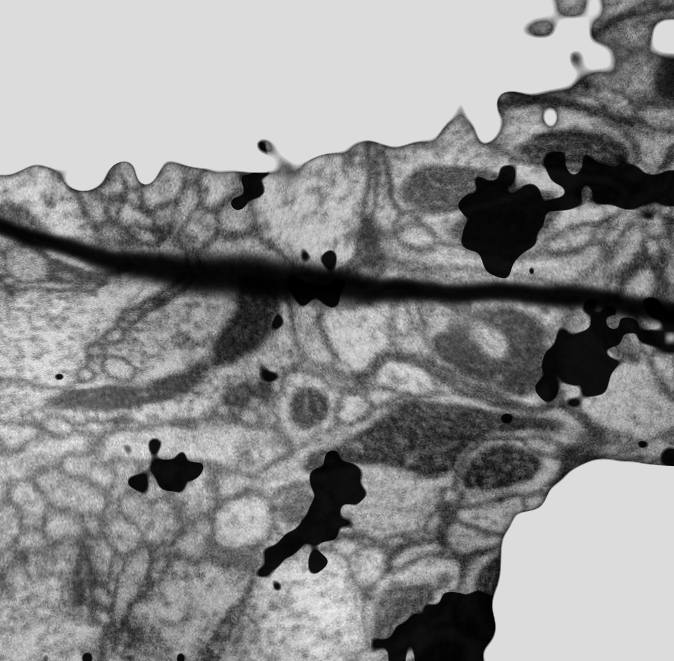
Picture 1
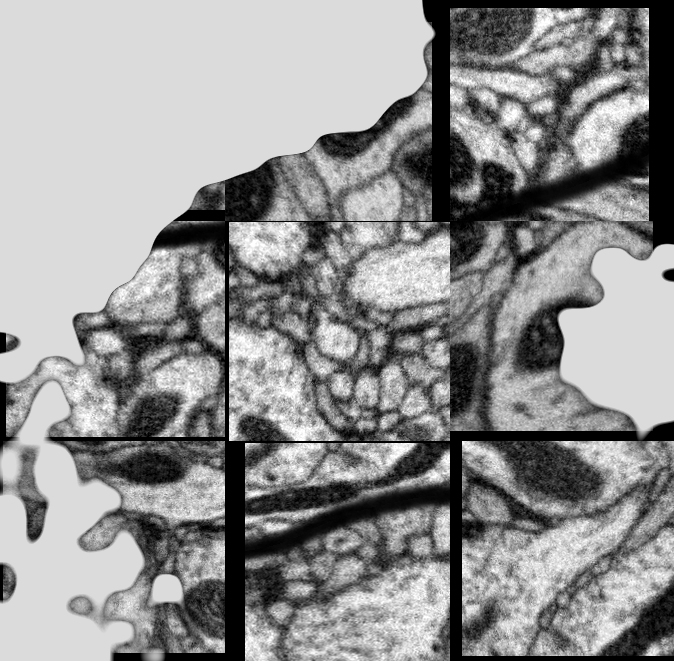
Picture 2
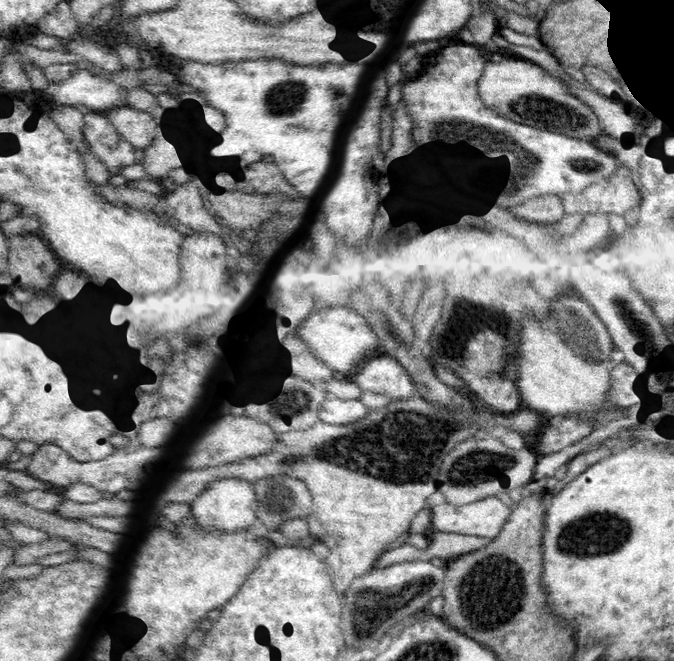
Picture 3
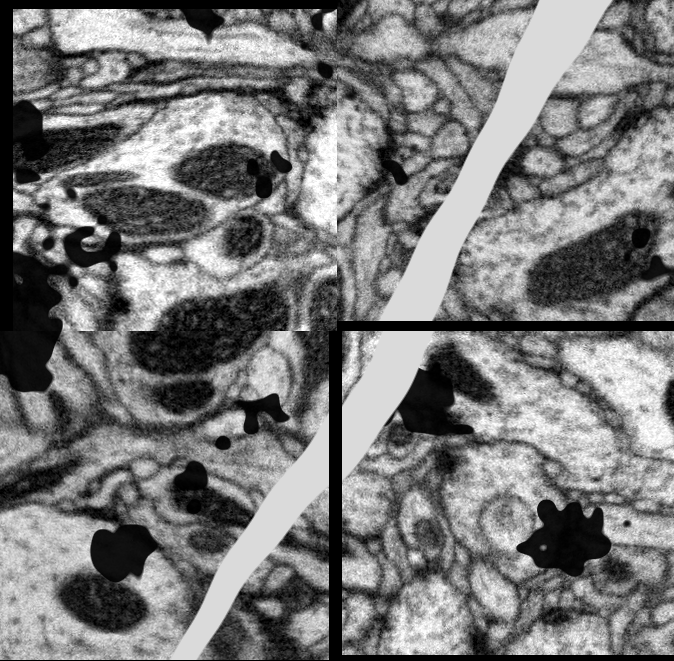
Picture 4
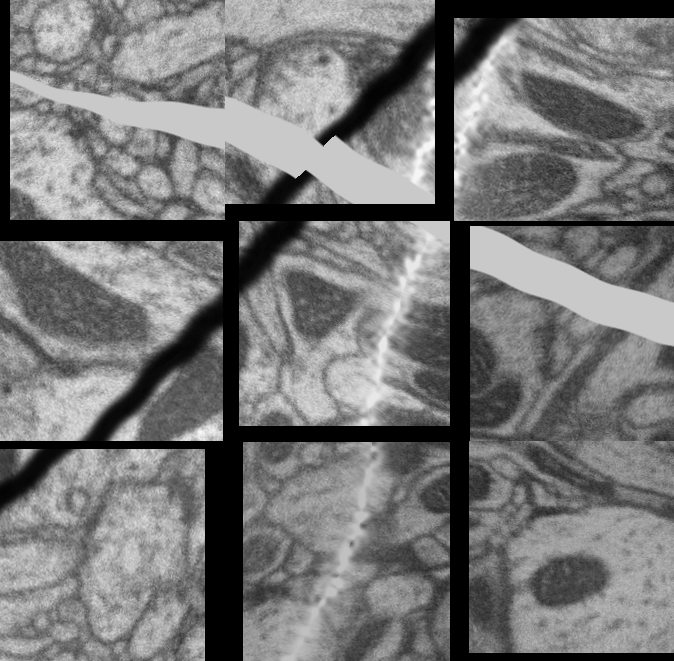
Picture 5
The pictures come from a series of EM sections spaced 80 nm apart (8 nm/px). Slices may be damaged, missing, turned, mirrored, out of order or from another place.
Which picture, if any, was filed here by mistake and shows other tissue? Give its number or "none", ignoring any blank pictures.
none

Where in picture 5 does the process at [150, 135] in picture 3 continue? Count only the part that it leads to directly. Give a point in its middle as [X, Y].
[156, 183]

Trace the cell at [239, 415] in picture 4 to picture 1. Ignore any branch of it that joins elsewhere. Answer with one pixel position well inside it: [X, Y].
[400, 374]

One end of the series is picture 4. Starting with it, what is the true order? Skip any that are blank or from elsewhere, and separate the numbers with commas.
4, 5, 2, 1, 3

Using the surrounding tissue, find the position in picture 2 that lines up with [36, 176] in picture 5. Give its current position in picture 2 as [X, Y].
[268, 405]

